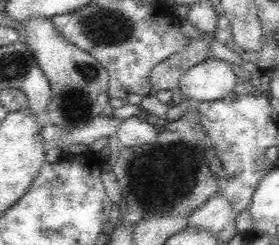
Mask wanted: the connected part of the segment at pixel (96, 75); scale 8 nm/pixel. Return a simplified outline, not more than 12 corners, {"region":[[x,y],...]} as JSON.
{"region":[[50,19],[23,35],[50,82],[44,121],[60,128],[103,115],[109,73]]}

